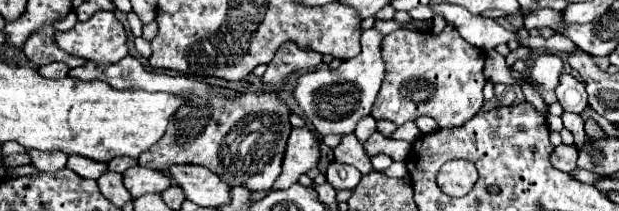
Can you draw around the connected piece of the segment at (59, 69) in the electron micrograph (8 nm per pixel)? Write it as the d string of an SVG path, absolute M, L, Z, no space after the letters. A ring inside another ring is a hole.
M49 63L49 65L41 65L37 67L37 71L49 79L61 79L61 77L67 77L69 69L65 63Z

